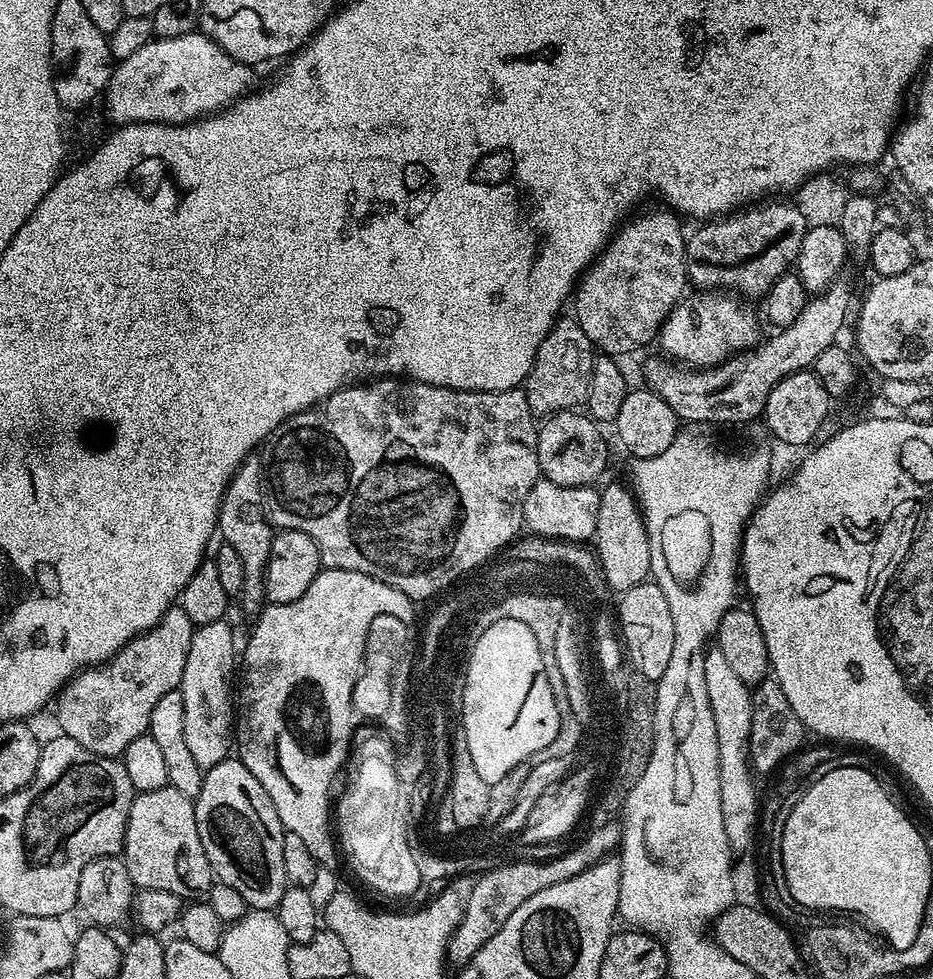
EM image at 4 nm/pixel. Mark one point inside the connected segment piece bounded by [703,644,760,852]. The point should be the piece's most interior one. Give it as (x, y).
(731, 699)

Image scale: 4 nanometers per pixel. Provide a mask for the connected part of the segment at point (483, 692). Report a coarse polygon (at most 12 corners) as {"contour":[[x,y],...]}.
{"contour":[[508,620],[468,653],[480,772],[506,774],[560,729],[538,638]]}

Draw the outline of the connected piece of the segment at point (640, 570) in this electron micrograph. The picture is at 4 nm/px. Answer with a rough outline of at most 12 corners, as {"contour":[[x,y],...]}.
{"contour":[[627,483],[599,489],[594,555],[617,588],[649,579],[644,514]]}

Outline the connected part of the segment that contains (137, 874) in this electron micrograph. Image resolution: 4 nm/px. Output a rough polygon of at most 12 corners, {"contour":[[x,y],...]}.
{"contour":[[133,795],[122,859],[137,889],[214,883],[193,797]]}

